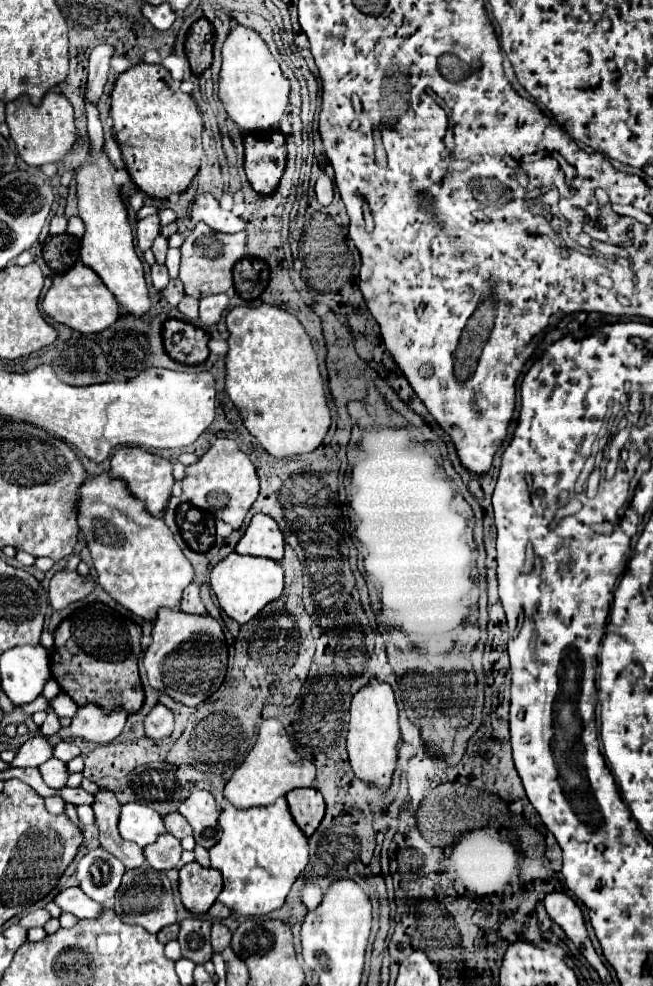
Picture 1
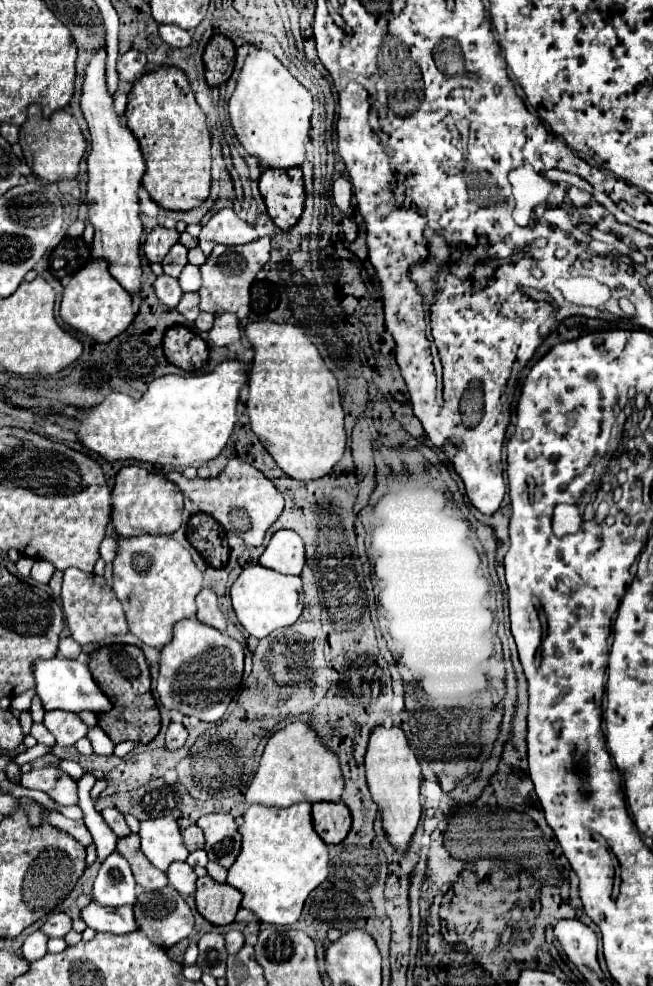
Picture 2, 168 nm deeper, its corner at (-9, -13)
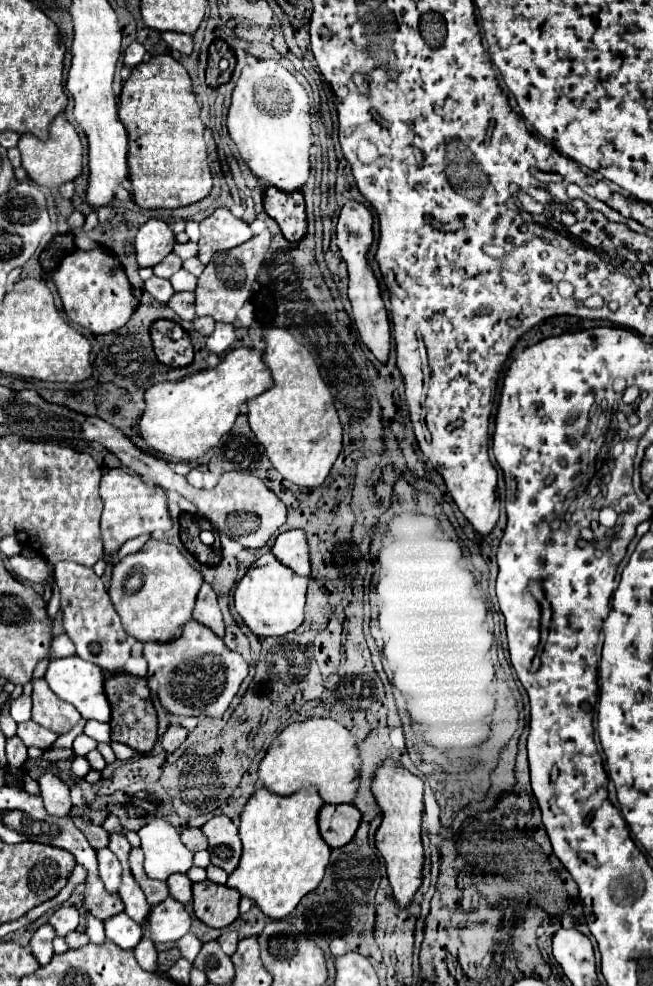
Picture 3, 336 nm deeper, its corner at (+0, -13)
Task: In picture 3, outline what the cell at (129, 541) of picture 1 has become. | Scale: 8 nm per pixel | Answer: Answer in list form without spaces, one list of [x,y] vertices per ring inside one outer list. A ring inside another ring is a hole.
[[[149,540],[143,550],[129,554],[115,564],[109,596],[129,636],[139,642],[171,642],[191,620],[201,584],[201,572],[187,562],[177,546]]]

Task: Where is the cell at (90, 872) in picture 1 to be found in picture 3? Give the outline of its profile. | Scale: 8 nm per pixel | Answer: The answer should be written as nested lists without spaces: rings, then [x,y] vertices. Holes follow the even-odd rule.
[[[109,848],[97,850],[97,860],[99,860],[99,876],[109,892],[117,892],[121,884],[121,864],[115,858],[115,854]]]

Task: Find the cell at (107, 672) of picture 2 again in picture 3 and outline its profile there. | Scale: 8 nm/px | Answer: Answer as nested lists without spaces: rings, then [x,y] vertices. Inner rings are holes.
[[[115,674],[105,680],[107,698],[111,702],[111,740],[123,742],[137,752],[151,752],[157,742],[157,712],[151,704],[151,692],[145,678],[133,678],[129,674]]]

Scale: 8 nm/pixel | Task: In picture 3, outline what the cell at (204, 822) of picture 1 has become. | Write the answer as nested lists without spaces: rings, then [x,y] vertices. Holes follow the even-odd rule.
[[[213,816],[201,830],[209,838],[211,864],[231,874],[241,858],[241,840],[237,836],[237,826],[233,820],[227,816]]]

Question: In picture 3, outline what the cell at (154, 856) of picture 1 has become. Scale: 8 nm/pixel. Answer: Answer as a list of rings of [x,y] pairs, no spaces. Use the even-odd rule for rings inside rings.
[[[173,874],[169,880],[167,880],[167,886],[169,886],[169,892],[175,900],[179,900],[181,904],[187,904],[193,900],[193,894],[191,894],[191,886],[193,882],[187,878],[187,874]]]

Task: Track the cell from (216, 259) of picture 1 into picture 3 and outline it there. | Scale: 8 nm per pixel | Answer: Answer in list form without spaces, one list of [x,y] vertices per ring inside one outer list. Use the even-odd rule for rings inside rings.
[[[257,234],[249,242],[233,248],[233,250],[221,250],[217,252],[207,268],[203,270],[199,282],[197,282],[197,316],[211,316],[219,322],[233,324],[237,318],[237,310],[249,300],[253,294],[253,282],[257,278],[257,272],[261,268],[261,262],[265,258],[265,252],[269,250],[271,234]]]

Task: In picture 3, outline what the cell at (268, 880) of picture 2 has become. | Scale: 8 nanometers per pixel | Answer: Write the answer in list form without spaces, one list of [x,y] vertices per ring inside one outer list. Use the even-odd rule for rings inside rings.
[[[257,788],[241,812],[239,838],[243,842],[243,856],[239,868],[229,876],[227,886],[239,890],[241,896],[251,898],[273,920],[281,920],[289,916],[295,910],[295,906],[301,902],[301,898],[313,892],[323,880],[325,868],[329,864],[331,848],[319,834],[317,816],[321,806],[325,806],[325,802],[321,800],[315,788],[303,788],[289,796],[277,796],[267,788]]]

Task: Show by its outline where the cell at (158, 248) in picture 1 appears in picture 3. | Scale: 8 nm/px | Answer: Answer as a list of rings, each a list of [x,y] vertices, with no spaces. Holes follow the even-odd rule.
[[[169,254],[161,264],[157,264],[157,266],[153,268],[153,272],[155,272],[157,276],[171,278],[177,270],[181,270],[181,264],[183,264],[183,260],[181,260],[177,254]]]

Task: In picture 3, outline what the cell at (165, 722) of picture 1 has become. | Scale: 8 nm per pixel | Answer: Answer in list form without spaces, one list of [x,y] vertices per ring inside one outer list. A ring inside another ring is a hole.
[[[169,726],[169,730],[161,738],[161,744],[163,744],[165,752],[171,754],[171,752],[175,752],[185,742],[187,736],[189,736],[187,728],[183,728],[183,726]]]

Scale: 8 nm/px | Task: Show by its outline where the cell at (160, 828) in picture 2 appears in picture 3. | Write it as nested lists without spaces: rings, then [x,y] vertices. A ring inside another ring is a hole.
[[[163,818],[151,820],[137,834],[145,852],[145,872],[149,878],[165,882],[171,874],[187,874],[193,866],[193,852],[187,850],[179,832]]]

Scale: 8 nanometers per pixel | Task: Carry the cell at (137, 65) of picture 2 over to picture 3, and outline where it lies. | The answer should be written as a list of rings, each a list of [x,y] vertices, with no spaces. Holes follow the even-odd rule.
[[[131,42],[131,46],[125,50],[123,62],[125,62],[127,68],[133,68],[133,66],[137,66],[139,62],[143,62],[143,56],[145,56],[145,48],[143,48],[143,44],[139,44],[139,42]]]

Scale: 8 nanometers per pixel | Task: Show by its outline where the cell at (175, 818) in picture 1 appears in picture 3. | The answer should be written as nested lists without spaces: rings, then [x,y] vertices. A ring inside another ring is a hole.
[[[187,828],[187,830],[183,830],[181,832],[181,840],[193,852],[207,850],[207,836],[199,828]]]

